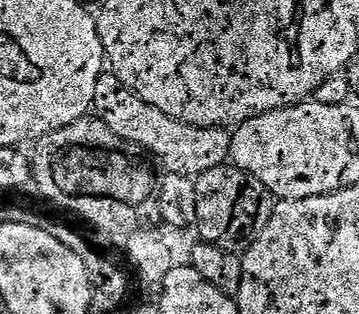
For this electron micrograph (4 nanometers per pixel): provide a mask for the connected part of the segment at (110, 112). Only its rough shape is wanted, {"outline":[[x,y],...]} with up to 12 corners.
{"outline":[[110,70],[92,107],[165,173],[229,163],[229,129],[190,126],[142,102]]}

